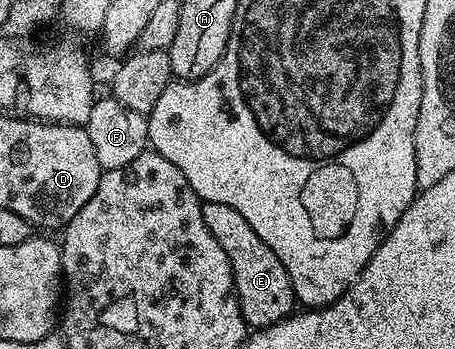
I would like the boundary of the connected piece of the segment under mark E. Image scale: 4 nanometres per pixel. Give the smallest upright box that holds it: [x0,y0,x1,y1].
[202,202,297,330]

